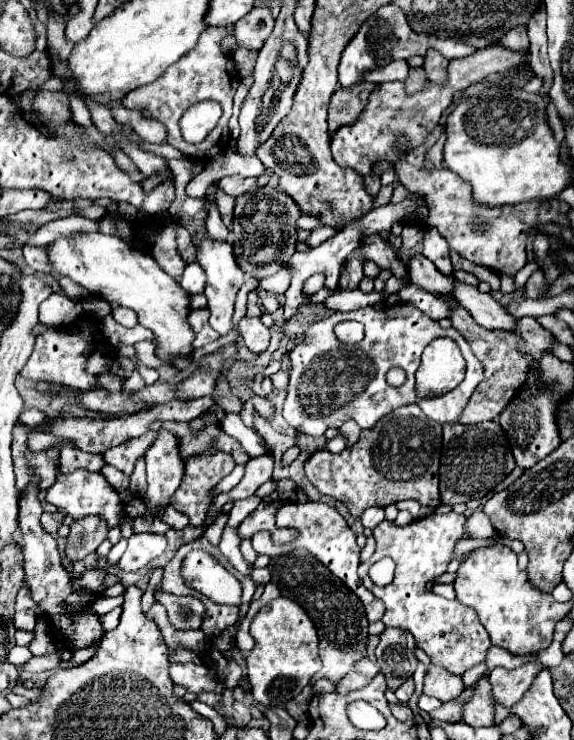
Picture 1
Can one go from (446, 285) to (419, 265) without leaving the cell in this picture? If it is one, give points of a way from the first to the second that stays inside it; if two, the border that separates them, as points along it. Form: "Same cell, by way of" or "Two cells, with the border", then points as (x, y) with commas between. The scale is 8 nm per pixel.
Same cell, by way of (428, 283)

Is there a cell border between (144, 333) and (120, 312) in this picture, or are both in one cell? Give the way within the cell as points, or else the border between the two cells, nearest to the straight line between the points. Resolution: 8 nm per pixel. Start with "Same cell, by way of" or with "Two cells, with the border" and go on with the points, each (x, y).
Two cells, with the border (111, 313), (112, 316), (115, 316), (115, 319), (120, 324), (123, 324), (126, 328), (131, 328), (132, 326), (135, 326), (138, 323)

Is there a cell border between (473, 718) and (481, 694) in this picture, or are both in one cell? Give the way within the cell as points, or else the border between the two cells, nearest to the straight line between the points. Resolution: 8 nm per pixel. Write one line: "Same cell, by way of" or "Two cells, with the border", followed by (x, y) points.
Same cell, by way of (476, 705)

